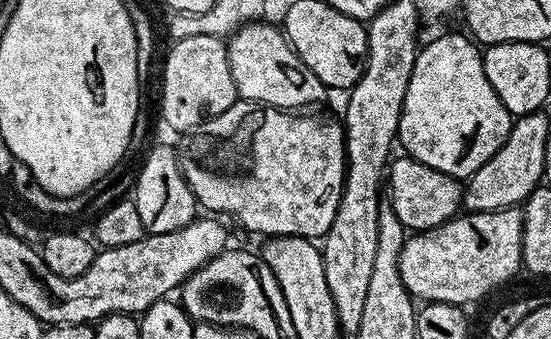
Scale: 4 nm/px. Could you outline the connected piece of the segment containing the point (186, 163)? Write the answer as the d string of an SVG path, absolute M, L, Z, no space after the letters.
M236 99L229 110L217 114L213 119L207 120L203 124L198 124L196 128L186 133L183 145L178 145L177 155L179 165L183 171L183 177L189 182L193 190L196 201L208 208L208 213L228 212L231 216L236 216L245 227L251 232L260 232L263 238L273 236L306 236L308 238L322 238L327 235L329 226L333 226L335 215L339 209L339 203L343 197L343 177L347 174L347 149L345 147L345 128L342 123L330 120L327 116L303 116L307 114L296 114L291 110L272 108L266 104L256 104L253 100Z

